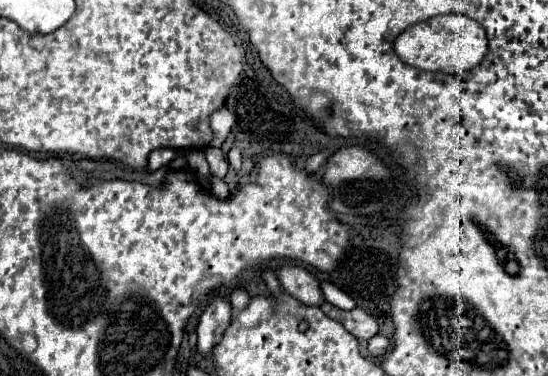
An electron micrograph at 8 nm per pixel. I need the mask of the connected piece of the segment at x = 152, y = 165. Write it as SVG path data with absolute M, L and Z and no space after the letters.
M154 149L148 157L148 169L158 171L162 165L170 163L176 157L176 149Z

